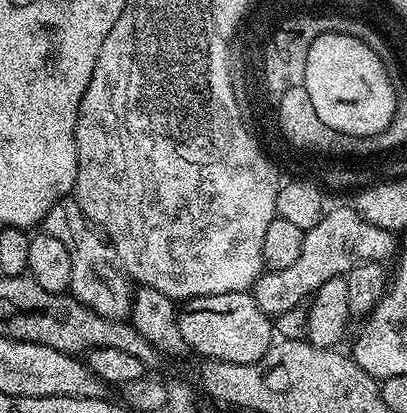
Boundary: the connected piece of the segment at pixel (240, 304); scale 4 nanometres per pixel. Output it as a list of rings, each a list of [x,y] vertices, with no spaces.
[[[252,292],[228,293],[227,295],[211,295],[210,297],[193,297],[180,306],[177,322],[179,331],[183,331],[183,339],[190,350],[194,349],[205,359],[226,361],[227,363],[255,363],[261,361],[263,355],[275,344],[275,325],[269,314],[263,312],[259,303],[255,303]]]

